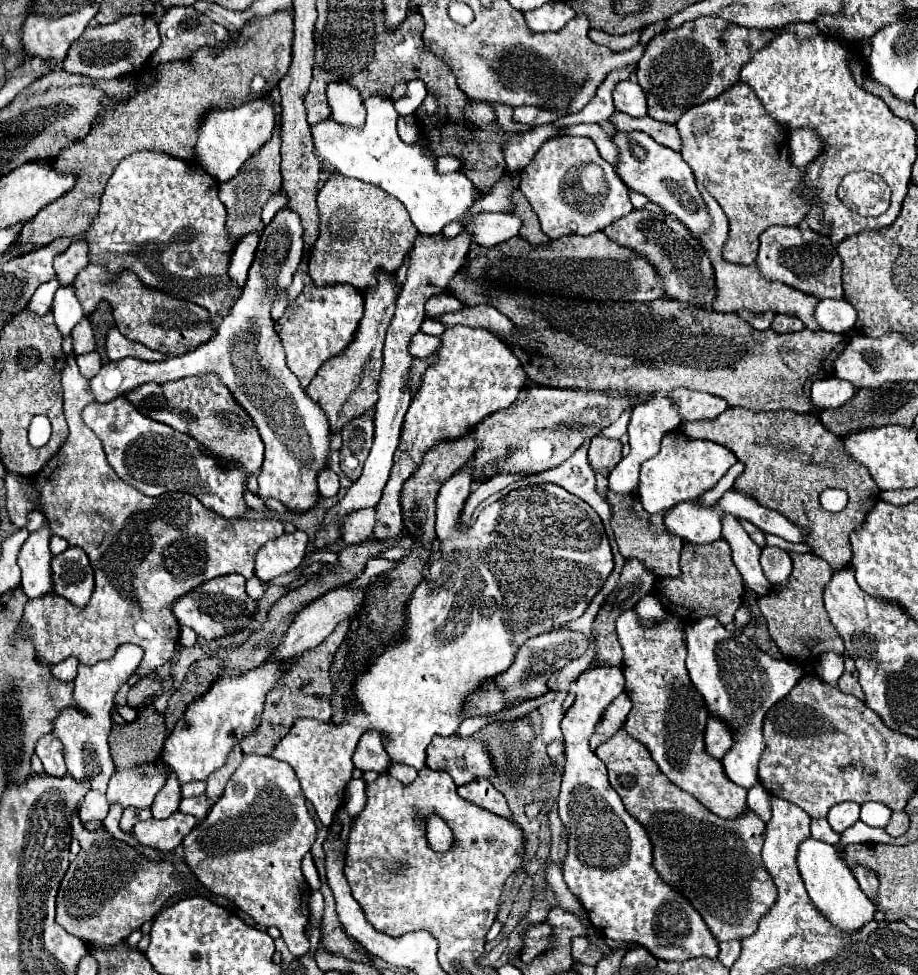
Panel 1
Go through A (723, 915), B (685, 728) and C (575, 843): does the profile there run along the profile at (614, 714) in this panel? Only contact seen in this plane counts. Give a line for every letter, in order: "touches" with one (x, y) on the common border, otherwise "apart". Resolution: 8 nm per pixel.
A: touches (608, 738)
B: touches (630, 707)
C: touches (599, 720)

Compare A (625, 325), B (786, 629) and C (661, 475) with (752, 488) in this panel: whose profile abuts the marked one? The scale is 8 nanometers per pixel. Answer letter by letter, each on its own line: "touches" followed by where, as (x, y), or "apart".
A: touches (773, 410)
B: touches (823, 560)
C: touches (711, 442)

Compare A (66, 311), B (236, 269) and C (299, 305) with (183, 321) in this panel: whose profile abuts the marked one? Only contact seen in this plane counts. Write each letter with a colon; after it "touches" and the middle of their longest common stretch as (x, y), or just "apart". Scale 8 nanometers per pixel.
A: touches (76, 296)
B: apart
C: apart

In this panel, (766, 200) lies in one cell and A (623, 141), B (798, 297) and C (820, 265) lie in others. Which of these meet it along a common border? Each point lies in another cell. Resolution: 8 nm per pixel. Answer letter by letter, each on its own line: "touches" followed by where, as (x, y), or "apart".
A: touches (688, 165)
B: touches (737, 263)
C: touches (780, 225)

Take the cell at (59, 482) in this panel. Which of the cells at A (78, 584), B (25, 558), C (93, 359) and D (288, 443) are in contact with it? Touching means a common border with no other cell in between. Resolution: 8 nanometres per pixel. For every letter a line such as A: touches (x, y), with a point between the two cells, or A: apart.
A: touches (93, 578)
B: touches (40, 596)
C: touches (79, 369)
D: touches (91, 389)

